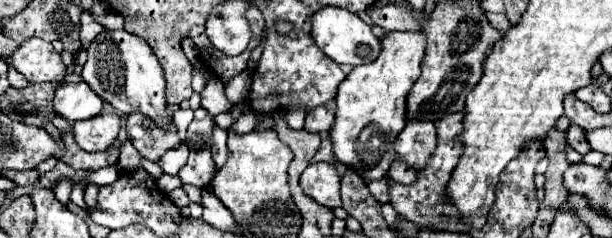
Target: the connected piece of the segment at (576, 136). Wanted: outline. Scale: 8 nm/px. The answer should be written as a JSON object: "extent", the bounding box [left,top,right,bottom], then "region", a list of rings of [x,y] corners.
{"extent":[566,124,590,156],"region":[[[570,124],[570,128],[566,130],[566,136],[568,136],[568,144],[570,144],[578,154],[584,156],[584,154],[590,150],[590,146],[588,146],[588,142],[586,142],[586,138],[584,138],[584,130],[582,130],[582,128]]]}

